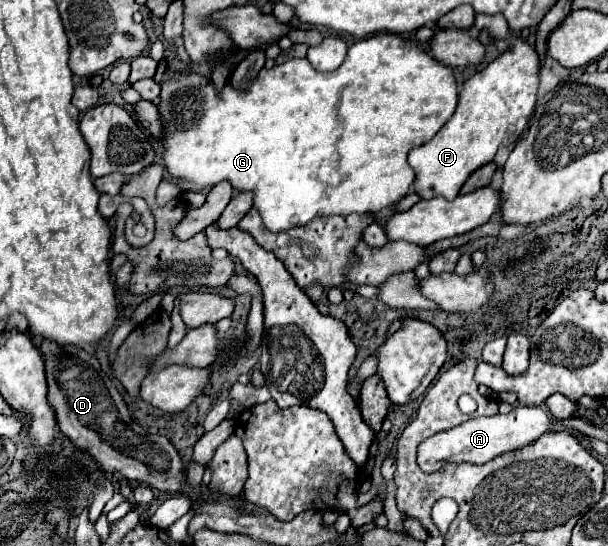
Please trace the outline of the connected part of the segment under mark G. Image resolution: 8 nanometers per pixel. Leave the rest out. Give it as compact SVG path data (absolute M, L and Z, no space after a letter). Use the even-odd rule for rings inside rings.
M380 33L380 35L372 35L368 39L356 41L348 49L346 61L332 73L314 71L306 59L290 59L282 65L274 65L272 69L262 69L248 91L238 91L238 89L226 85L224 91L220 95L216 95L212 81L208 77L200 75L200 73L192 73L192 75L182 73L180 81L168 81L168 75L170 73L166 73L164 81L162 81L162 93L160 93L162 105L158 109L160 109L160 115L162 115L162 123L164 123L164 139L162 139L164 149L166 149L164 161L166 161L170 175L198 183L200 191L210 189L220 179L228 179L232 183L232 187L238 189L238 191L254 191L254 207L260 211L264 225L274 233L288 231L288 229L294 229L294 227L302 227L302 225L306 225L308 221L312 221L314 217L320 217L320 215L345 216L352 213L376 213L376 211L380 211L388 205L396 205L404 195L408 195L408 191L412 189L414 177L416 177L412 167L406 161L410 149L428 143L436 135L436 131L452 117L456 103L458 103L456 79L454 79L452 69L436 63L426 51L420 51L416 45L414 47L408 45L404 39L400 39L398 35L392 35L392 33ZM334 127L336 127L336 131L332 131L332 133L336 137L336 141L334 141L336 159L332 163L328 163L328 145L324 145L324 141L328 139L330 129L334 129Z

